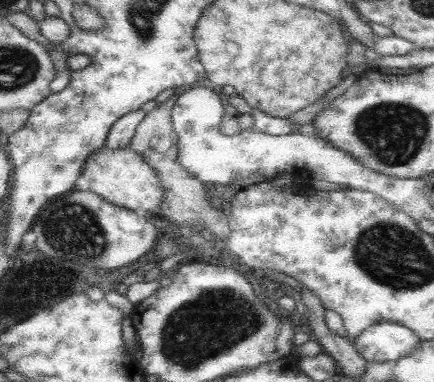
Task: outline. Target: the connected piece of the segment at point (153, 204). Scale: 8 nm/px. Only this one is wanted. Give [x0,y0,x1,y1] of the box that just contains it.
[81,147,163,215]

